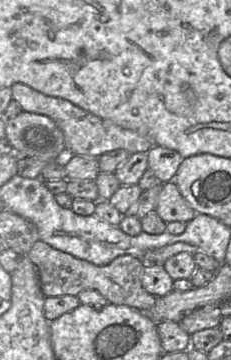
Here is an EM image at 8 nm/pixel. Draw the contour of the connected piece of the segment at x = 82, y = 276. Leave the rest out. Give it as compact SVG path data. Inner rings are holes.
M38 240L32 246L26 256L37 268L41 291L45 297L57 297L64 295L78 296L81 291L95 290L104 296L108 303L127 306L142 313L148 313L155 304L157 297L149 294L142 286L142 273L145 263L142 259L134 256L118 256L107 265L97 266L85 260L77 259L60 250L54 249L41 240Z

